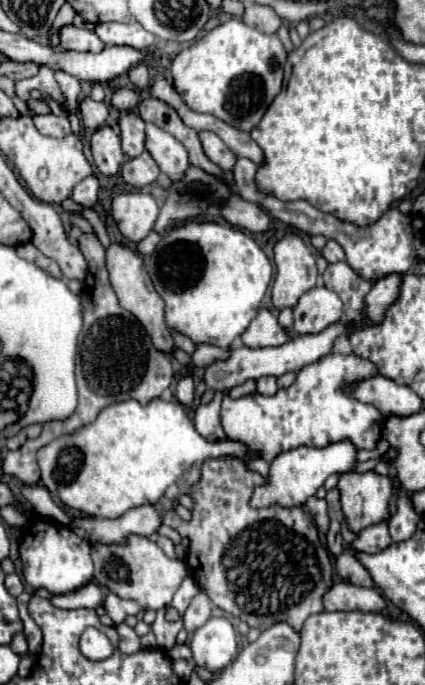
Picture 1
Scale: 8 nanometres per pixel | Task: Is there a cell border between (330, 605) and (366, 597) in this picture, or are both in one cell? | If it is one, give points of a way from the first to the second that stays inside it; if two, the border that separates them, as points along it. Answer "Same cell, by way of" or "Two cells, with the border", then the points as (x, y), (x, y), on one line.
Same cell, by way of (341, 591)

